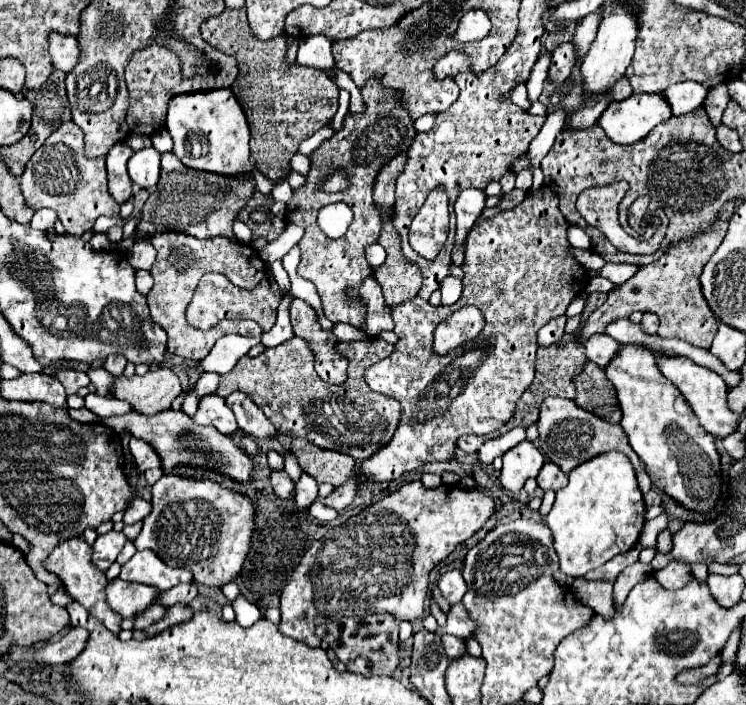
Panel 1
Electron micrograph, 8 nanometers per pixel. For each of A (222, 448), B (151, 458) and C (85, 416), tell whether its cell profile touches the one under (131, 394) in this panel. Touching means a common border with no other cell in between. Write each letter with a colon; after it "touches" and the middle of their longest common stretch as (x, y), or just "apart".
A: touches (150, 414)
B: apart
C: apart

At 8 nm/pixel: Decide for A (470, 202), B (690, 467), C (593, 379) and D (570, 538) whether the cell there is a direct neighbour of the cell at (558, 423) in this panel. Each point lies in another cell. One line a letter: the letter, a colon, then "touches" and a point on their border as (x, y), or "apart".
A: apart
B: touches (632, 448)
C: touches (594, 413)
D: touches (607, 452)

